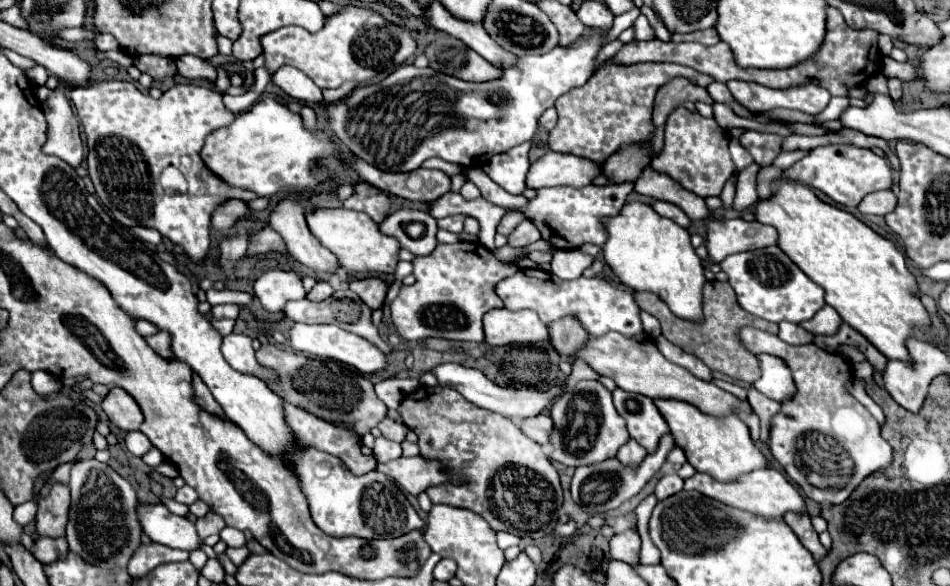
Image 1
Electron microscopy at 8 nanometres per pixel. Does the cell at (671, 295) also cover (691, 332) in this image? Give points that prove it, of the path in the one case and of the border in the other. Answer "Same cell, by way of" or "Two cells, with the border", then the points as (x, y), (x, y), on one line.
Two cells, with the border (631, 290), (651, 291), (668, 305), (674, 315), (682, 319), (698, 322), (703, 319), (702, 289), (704, 283), (707, 282)

